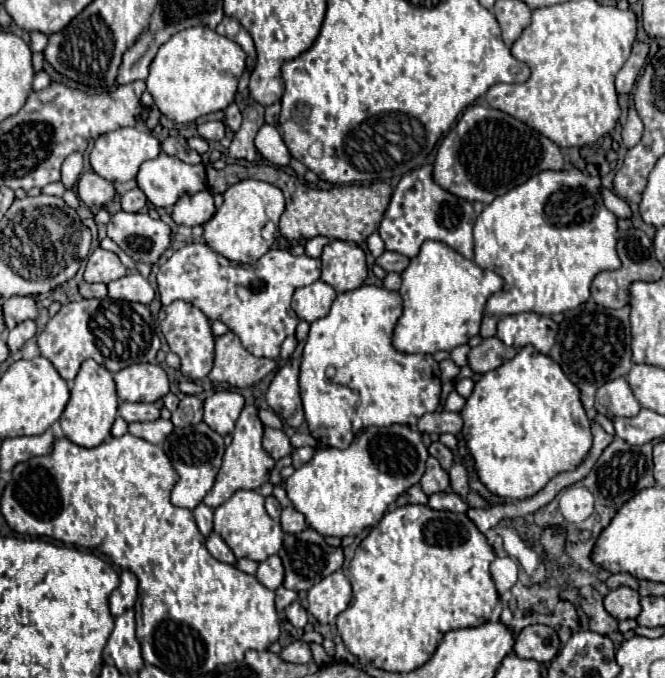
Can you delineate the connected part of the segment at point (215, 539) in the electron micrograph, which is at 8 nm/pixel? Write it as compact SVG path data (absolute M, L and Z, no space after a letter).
M211 533L211 537L207 539L205 545L207 545L209 553L211 553L217 561L229 563L229 565L235 565L235 563L237 563L237 557L233 555L233 551L227 547L227 543L225 543L217 533Z

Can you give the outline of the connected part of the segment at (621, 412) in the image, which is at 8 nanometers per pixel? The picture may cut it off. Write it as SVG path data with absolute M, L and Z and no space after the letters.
M625 377L613 379L603 387L599 387L595 395L595 403L597 403L597 411L603 413L607 419L635 417L641 411L641 405L635 399Z

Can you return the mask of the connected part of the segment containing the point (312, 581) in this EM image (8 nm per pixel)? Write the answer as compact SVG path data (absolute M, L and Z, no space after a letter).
M305 529L297 535L285 535L279 557L281 557L283 567L285 567L283 585L285 585L285 589L291 589L291 591L309 591L313 585L317 585L321 579L335 573L343 565L341 547L329 547L325 543L323 535L319 535L313 529Z

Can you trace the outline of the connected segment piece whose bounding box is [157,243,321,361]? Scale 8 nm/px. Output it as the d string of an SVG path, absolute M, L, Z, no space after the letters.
M189 243L189 247L177 249L159 269L157 273L157 291L163 305L171 305L177 299L189 301L197 305L211 321L219 319L227 327L231 327L233 333L239 335L243 347L253 353L255 357L267 357L273 361L281 361L281 343L295 333L295 327L299 325L299 317L291 307L291 297L297 287L305 287L315 283L321 277L321 261L307 257L307 255L291 255L283 249L269 249L257 263L243 265L229 261L221 253L213 251L207 243Z

